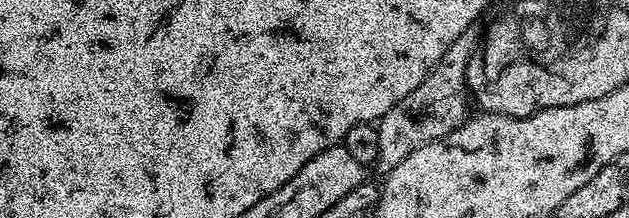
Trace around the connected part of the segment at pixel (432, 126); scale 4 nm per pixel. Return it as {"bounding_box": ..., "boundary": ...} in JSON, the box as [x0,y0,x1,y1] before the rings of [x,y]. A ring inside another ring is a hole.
{"bounding_box":[377,32,477,172],"boundary":[[[468,32],[457,36],[453,44],[449,44],[449,52],[437,60],[437,64],[405,96],[405,100],[397,100],[393,108],[380,118],[377,123],[379,132],[379,161],[377,163],[380,171],[386,172],[397,168],[405,156],[410,156],[412,152],[417,152],[417,148],[425,148],[425,144],[441,140],[449,136],[458,126],[463,125],[469,117],[467,111],[467,65],[471,62],[471,49],[476,49],[477,38],[474,33]]]}

